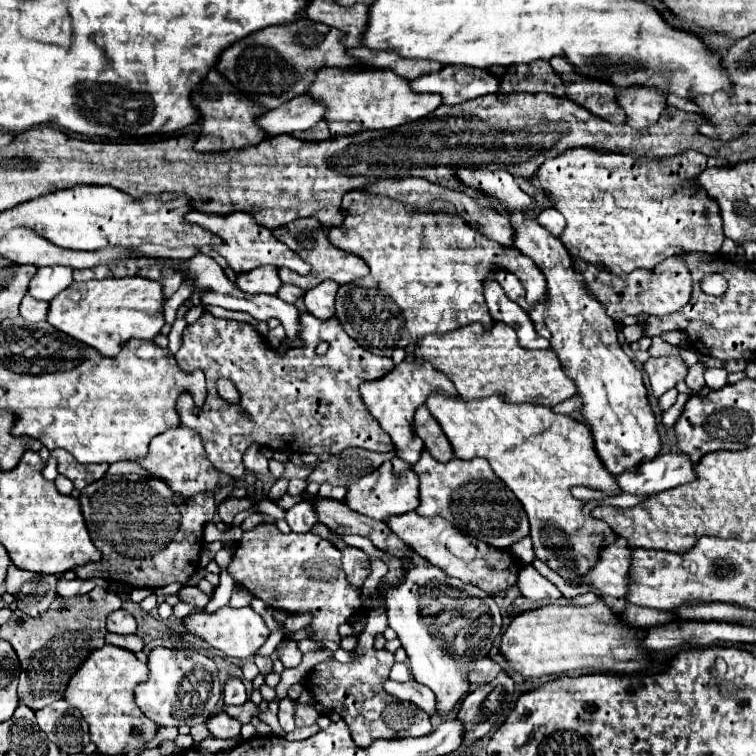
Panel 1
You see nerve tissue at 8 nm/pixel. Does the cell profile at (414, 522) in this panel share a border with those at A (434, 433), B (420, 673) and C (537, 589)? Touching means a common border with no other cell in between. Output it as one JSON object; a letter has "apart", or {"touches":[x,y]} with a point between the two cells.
{"A":"apart","B":{"touches":[453,576]},"C":{"touches":[517,573]}}

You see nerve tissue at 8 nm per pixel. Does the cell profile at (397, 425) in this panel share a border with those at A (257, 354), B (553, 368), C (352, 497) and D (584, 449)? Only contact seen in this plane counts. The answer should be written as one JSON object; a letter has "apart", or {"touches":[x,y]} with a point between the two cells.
{"A":{"touches":[370,412]},"B":{"touches":[441,372]},"C":{"touches":[403,460]},"D":{"touches":[440,391]}}

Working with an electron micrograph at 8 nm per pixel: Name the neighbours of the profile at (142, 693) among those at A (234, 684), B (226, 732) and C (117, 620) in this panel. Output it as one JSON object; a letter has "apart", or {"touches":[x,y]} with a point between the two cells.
{"A":{"touches":[222,695]},"B":{"touches":[212,715]},"C":"apart"}

